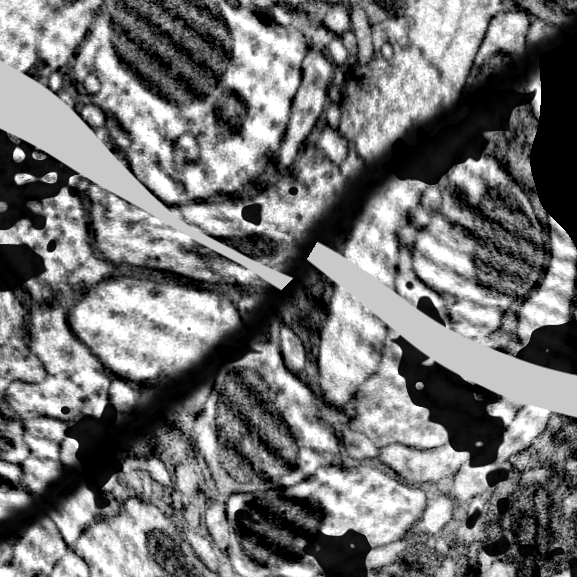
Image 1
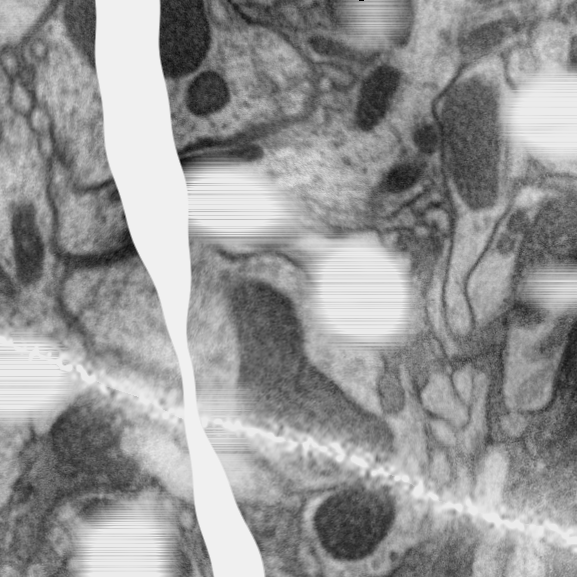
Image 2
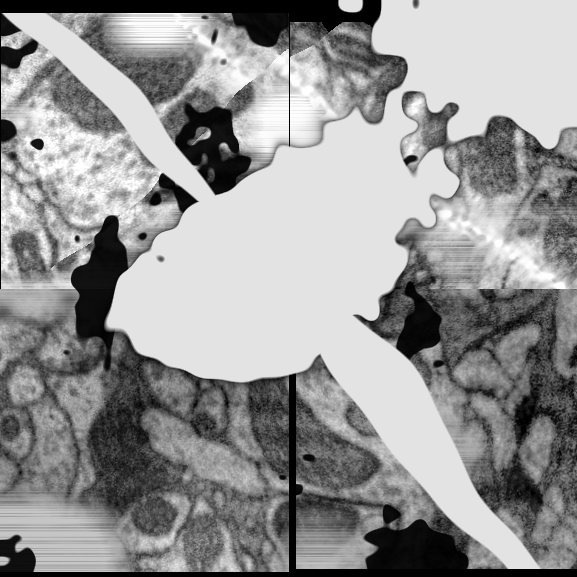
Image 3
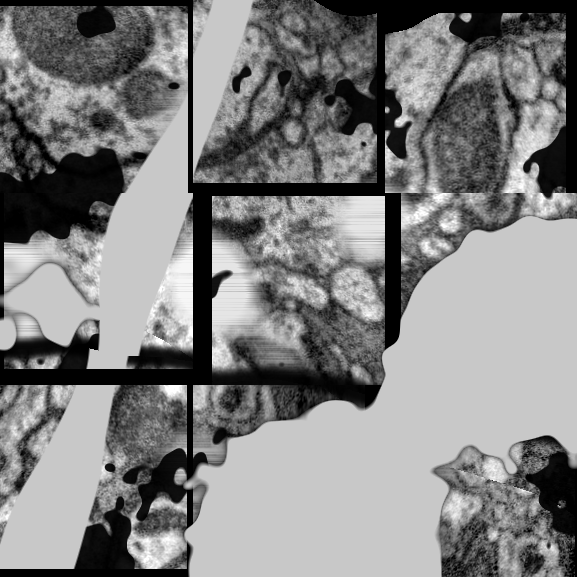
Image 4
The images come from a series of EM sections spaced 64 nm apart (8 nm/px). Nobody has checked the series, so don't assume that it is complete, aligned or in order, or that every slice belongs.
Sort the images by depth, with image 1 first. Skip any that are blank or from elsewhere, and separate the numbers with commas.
1, 4, 2, 3

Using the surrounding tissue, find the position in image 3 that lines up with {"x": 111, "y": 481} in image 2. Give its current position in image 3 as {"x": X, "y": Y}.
{"x": 150, "y": 480}

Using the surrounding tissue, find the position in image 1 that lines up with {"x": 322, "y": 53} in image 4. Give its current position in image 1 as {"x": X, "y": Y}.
{"x": 359, "y": 40}

